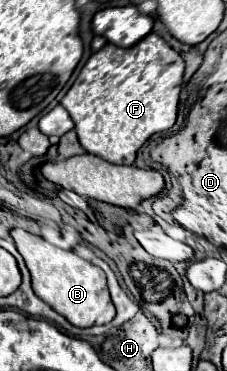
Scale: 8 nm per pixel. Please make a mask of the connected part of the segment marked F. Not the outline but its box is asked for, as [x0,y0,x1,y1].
[60,33,184,165]

